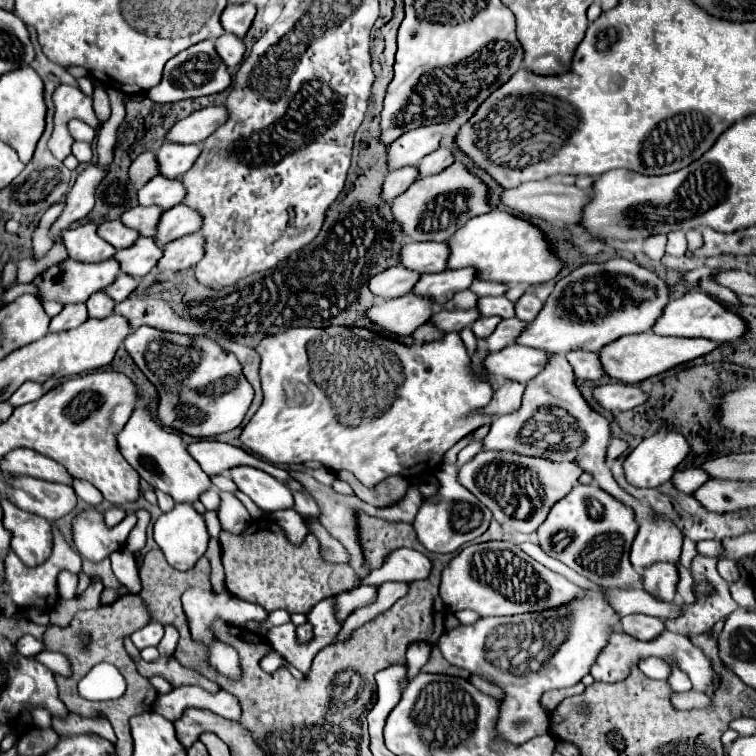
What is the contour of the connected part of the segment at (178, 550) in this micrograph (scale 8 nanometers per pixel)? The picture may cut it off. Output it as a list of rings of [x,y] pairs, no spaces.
[[[189,502],[175,504],[175,508],[171,512],[161,514],[153,526],[153,538],[155,538],[157,546],[161,548],[161,552],[165,554],[167,562],[177,570],[193,568],[195,562],[205,554],[207,542],[209,542],[205,520]]]

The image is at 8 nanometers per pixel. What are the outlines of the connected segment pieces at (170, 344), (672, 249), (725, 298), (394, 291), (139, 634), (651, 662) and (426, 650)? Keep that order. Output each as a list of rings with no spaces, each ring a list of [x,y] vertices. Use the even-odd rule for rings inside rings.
[[[141,326],[125,338],[125,350],[131,354],[139,370],[157,386],[159,390],[157,416],[163,426],[189,436],[207,438],[207,436],[231,432],[243,424],[255,392],[253,392],[253,386],[243,376],[241,362],[231,352],[225,352],[215,340],[209,340],[207,336],[161,332],[157,328]]]
[[[671,232],[667,235],[665,252],[674,256],[682,256],[687,251],[687,240],[684,232]]]
[[[708,279],[700,280],[698,284],[705,292],[718,299],[720,302],[732,306],[740,305],[738,297],[730,289]]]
[[[395,266],[395,268],[389,268],[387,272],[373,276],[369,282],[369,288],[375,296],[399,298],[409,294],[413,290],[413,284],[417,284],[419,278],[421,278],[419,272],[413,272],[403,266]]]
[[[153,620],[149,622],[145,628],[137,630],[137,632],[131,636],[131,640],[133,640],[133,644],[135,644],[139,650],[143,650],[143,648],[147,648],[147,646],[157,646],[163,636],[164,626],[161,625],[161,622]]]
[[[645,658],[639,668],[653,680],[667,680],[671,676],[671,668],[661,658]]]
[[[415,642],[409,646],[406,652],[407,658],[407,676],[402,681],[401,685],[405,688],[410,680],[413,680],[417,674],[419,674],[421,668],[427,663],[429,654],[431,652],[431,646],[426,642]]]

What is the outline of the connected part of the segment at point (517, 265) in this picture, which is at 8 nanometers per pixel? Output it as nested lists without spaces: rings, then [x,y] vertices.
[[[491,210],[471,218],[449,240],[449,248],[449,268],[455,270],[475,266],[481,280],[495,280],[505,284],[527,282],[531,286],[553,280],[563,268],[563,260],[553,252],[541,228],[505,210]]]

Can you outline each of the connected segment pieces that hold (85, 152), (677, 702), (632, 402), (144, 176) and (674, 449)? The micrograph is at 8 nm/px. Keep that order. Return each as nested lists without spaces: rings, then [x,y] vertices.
[[[75,142],[75,144],[73,144],[73,156],[75,156],[81,164],[89,164],[89,162],[93,160],[91,144],[87,144],[87,142]]]
[[[685,692],[685,694],[675,694],[671,696],[671,704],[677,710],[693,710],[693,708],[705,708],[709,706],[709,698],[701,692]]]
[[[613,382],[613,384],[607,384],[607,386],[599,386],[599,388],[593,390],[593,396],[609,412],[633,410],[633,408],[645,404],[647,398],[649,398],[649,394],[643,392],[637,384],[631,386],[631,384],[623,384],[623,382]]]
[[[143,152],[135,158],[135,162],[131,164],[129,176],[131,180],[137,184],[137,188],[141,188],[143,184],[147,184],[153,176],[157,176],[157,154],[155,152]]]
[[[665,430],[665,432],[657,432],[653,436],[647,436],[627,458],[625,458],[625,474],[627,480],[633,486],[639,488],[657,488],[665,482],[671,480],[671,476],[677,472],[677,466],[689,456],[691,446],[685,440],[685,436],[681,432],[675,430]]]

